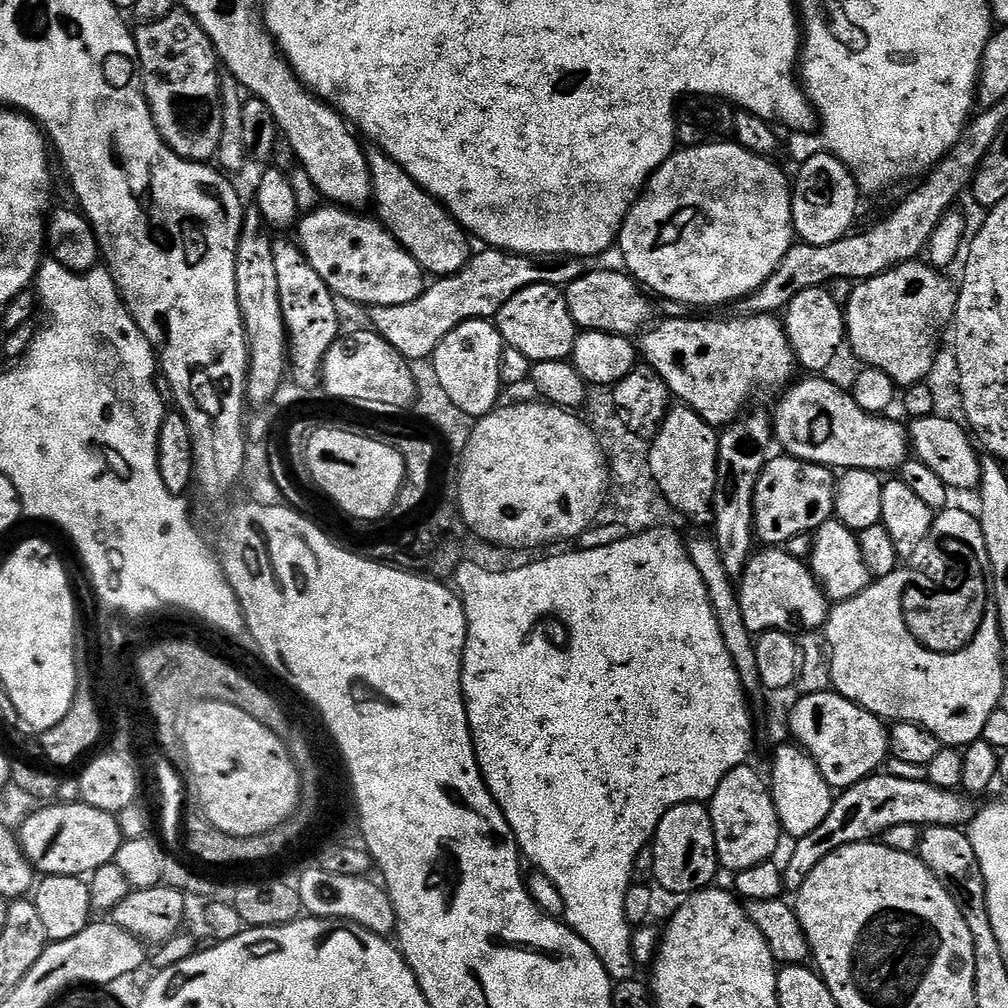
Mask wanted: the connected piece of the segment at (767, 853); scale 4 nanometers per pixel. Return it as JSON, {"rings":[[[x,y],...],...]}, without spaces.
{"rings":[[[751,763],[738,766],[722,778],[710,801],[716,859],[719,867],[729,874],[750,870],[750,866],[767,864],[773,859],[776,847],[782,841],[780,819],[774,806],[769,781],[752,769]]]}

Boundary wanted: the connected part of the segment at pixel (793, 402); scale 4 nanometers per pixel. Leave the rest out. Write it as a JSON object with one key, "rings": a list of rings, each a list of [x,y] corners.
{"rings":[[[804,378],[804,380],[799,384],[799,382],[793,383],[791,387],[787,389],[779,397],[780,405],[776,408],[776,416],[774,412],[774,440],[777,445],[780,444],[787,455],[792,456],[795,460],[803,460],[805,464],[823,464],[826,468],[831,468],[833,470],[847,470],[849,468],[861,468],[862,470],[870,470],[871,472],[878,472],[881,474],[887,474],[887,472],[895,473],[897,470],[904,467],[910,459],[910,441],[908,439],[908,434],[905,425],[902,423],[895,424],[892,420],[886,420],[888,418],[881,418],[879,415],[872,415],[870,413],[864,412],[859,408],[858,404],[855,402],[855,398],[852,396],[851,391],[844,391],[836,385],[832,385],[830,381],[825,378]]]}

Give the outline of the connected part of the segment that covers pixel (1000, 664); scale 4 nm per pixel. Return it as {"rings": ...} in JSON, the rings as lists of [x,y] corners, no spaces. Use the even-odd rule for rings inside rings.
{"rings":[[[949,506],[943,509],[943,511],[933,519],[932,528],[928,531],[928,537],[920,546],[919,555],[919,560],[921,560],[920,565],[918,565],[917,568],[904,568],[904,566],[897,567],[896,571],[890,573],[889,576],[873,579],[866,590],[862,590],[854,598],[839,601],[839,603],[829,611],[828,623],[826,625],[826,639],[828,642],[828,649],[832,652],[832,688],[850,702],[862,706],[870,714],[880,717],[880,719],[885,722],[900,721],[902,723],[917,724],[920,728],[925,728],[926,731],[929,731],[930,734],[940,740],[940,743],[944,746],[963,750],[967,748],[968,745],[973,744],[975,740],[979,740],[983,737],[984,731],[986,730],[986,721],[990,718],[990,714],[994,714],[1001,707],[1000,699],[1004,696],[1004,648],[1006,648],[1006,644],[1005,641],[1000,638],[1000,619],[996,613],[996,597],[992,591],[992,567],[990,566],[990,554],[986,554],[986,542],[982,538],[982,526],[980,525],[979,519],[977,519],[973,513],[971,516],[970,513],[963,512],[962,509],[955,508],[955,506]]]}

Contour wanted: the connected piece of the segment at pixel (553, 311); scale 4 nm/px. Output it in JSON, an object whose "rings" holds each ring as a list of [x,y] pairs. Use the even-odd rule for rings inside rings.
{"rings":[[[554,284],[526,286],[526,290],[518,290],[518,294],[498,310],[494,323],[507,347],[526,354],[528,360],[538,364],[568,360],[578,335],[564,292]]]}

